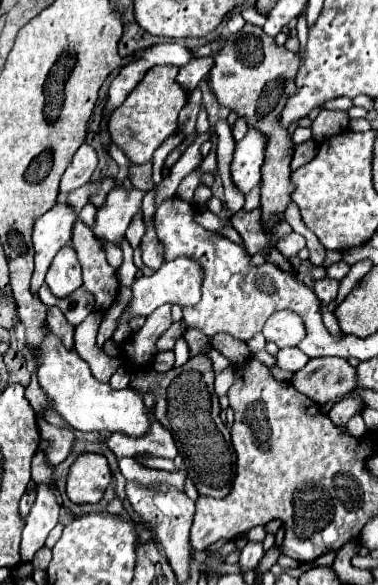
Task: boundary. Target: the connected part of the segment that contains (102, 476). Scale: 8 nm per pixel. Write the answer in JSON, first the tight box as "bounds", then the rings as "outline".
{"bounds":[67,453,111,503],"outline":[[[83,453],[69,471],[67,497],[73,503],[101,501],[107,485],[111,483],[111,469],[107,459],[97,453]]]}

